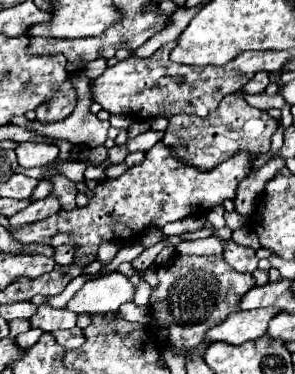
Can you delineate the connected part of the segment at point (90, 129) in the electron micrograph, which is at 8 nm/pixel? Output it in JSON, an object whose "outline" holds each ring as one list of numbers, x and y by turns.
{"outline":[[74,72,70,74,70,82,78,92,78,106,74,108,74,112,66,120,56,124,40,124,34,120,32,130,48,138,64,138,72,144,86,144,90,148,102,146,108,138,110,122,102,122,94,114,90,114,93,103,90,80,82,72]]}

